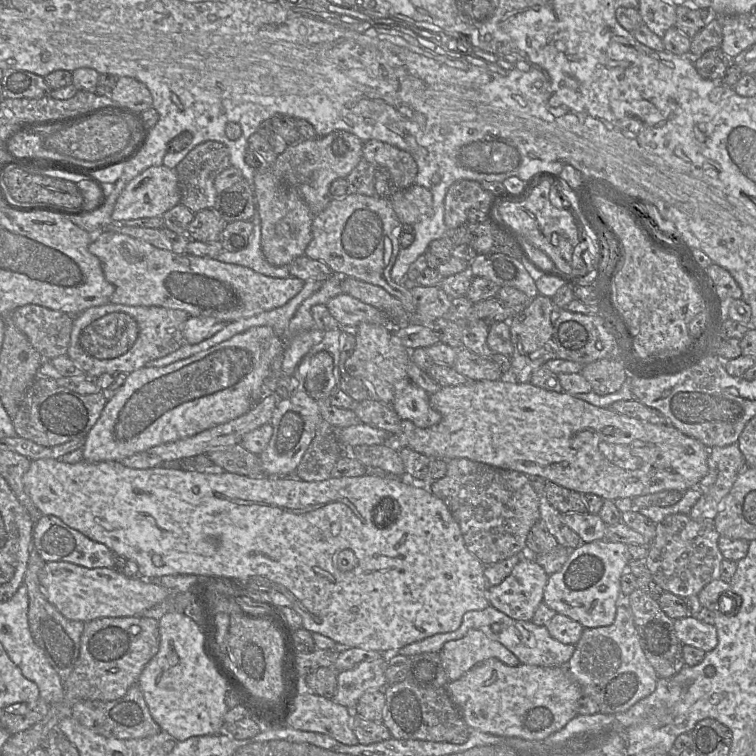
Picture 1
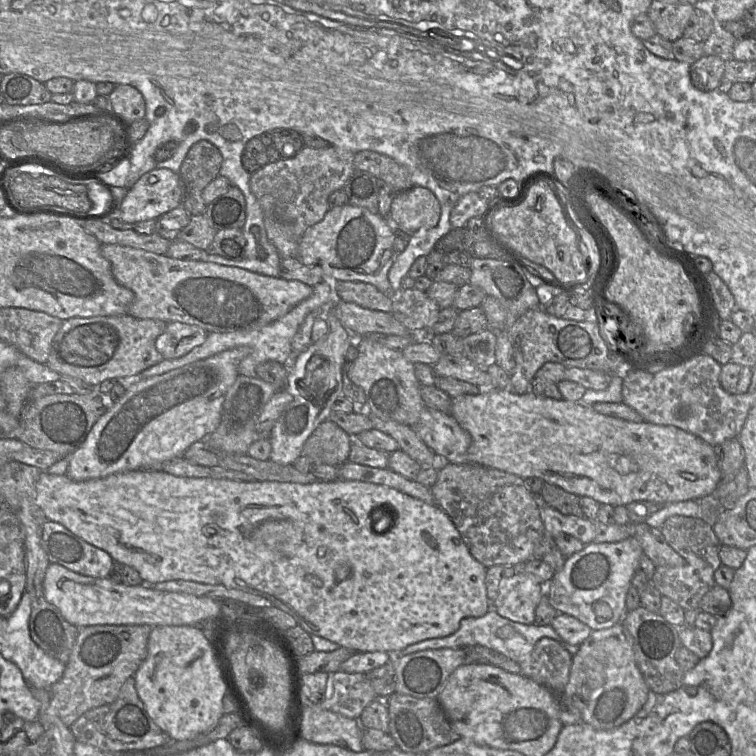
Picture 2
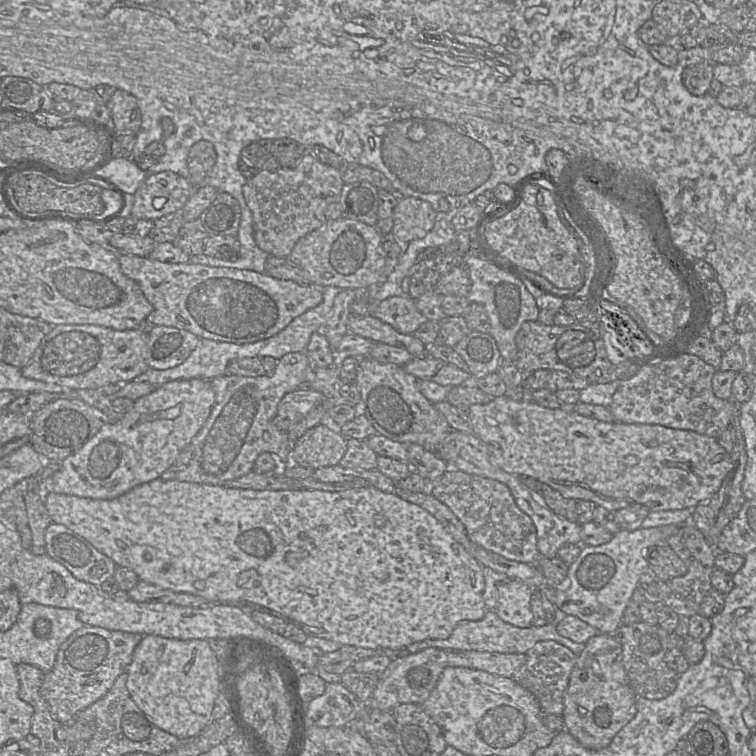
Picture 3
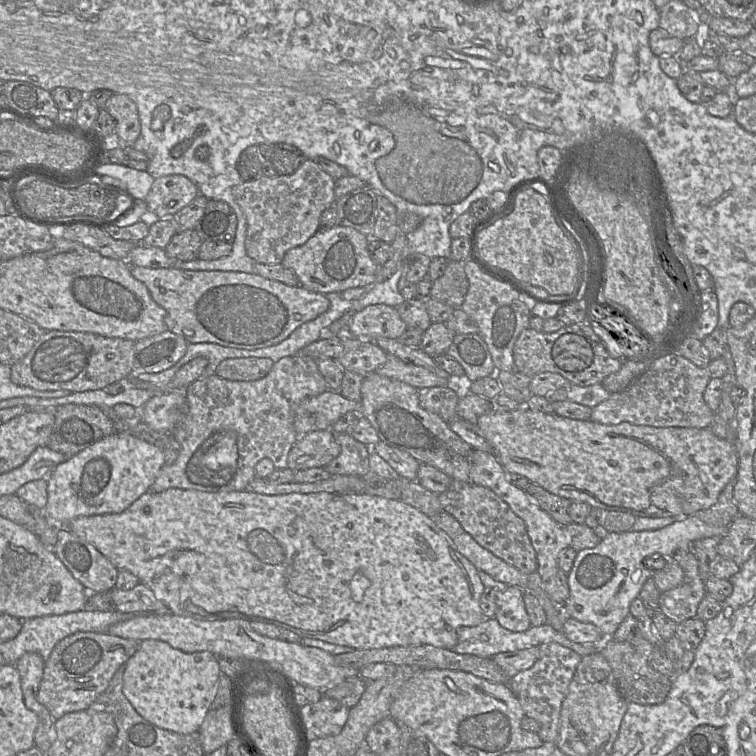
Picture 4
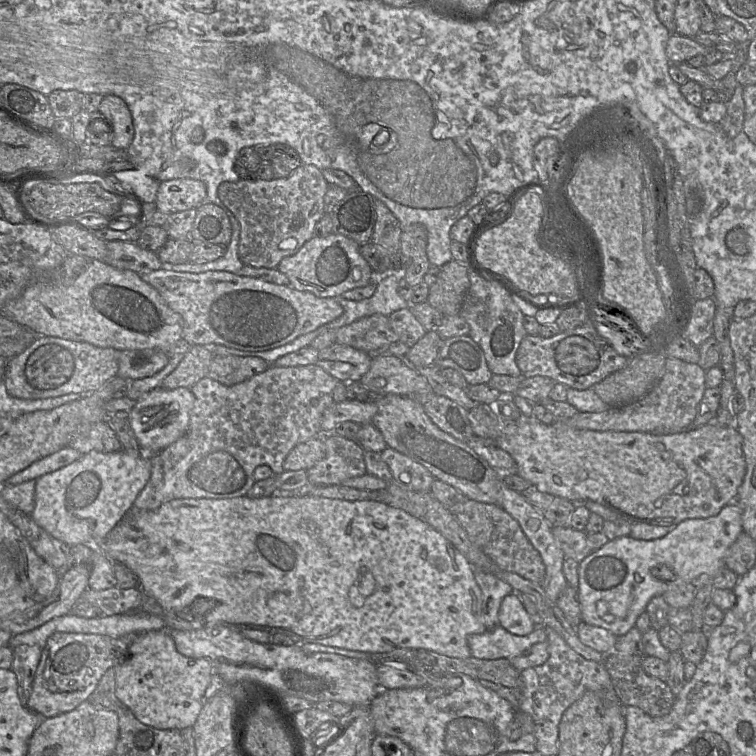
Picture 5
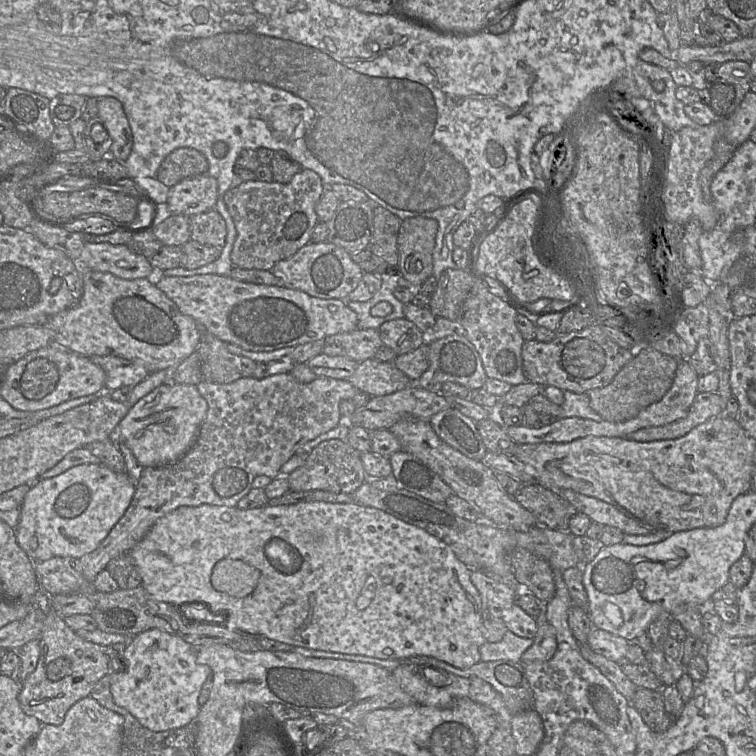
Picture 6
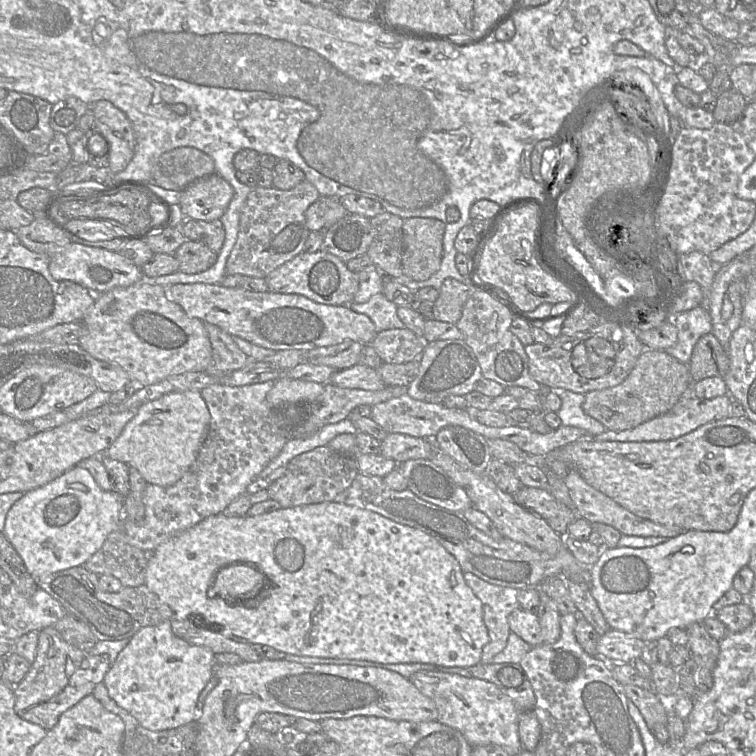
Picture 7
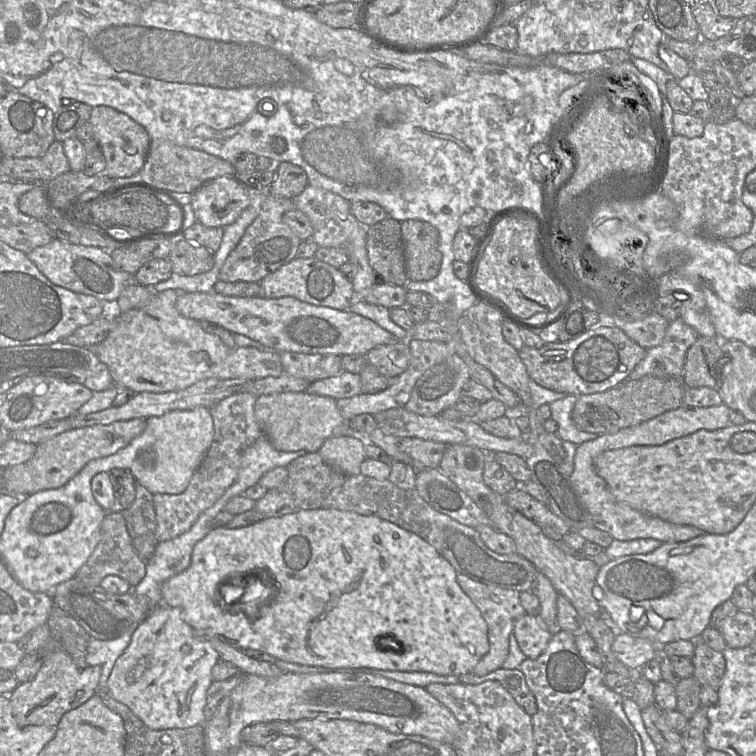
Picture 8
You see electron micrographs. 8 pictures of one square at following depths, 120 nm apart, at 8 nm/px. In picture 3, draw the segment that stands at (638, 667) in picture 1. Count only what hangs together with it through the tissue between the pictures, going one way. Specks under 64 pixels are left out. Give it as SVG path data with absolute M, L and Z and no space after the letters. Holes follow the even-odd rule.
M613 634L590 638L571 672L564 695L563 719L569 732L583 747L600 750L628 724L637 712L637 696L631 689L622 663L622 646Z

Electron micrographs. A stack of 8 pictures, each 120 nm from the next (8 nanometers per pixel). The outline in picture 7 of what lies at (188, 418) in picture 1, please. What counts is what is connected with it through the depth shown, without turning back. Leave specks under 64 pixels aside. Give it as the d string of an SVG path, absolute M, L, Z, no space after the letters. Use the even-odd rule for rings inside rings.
M75 466L66 473L64 473L59 478L54 481L34 489L32 491L26 492L14 505L10 508L6 515L5 525L3 534L6 539L10 542L13 548L16 550L18 555L23 560L28 572L36 581L42 576L48 576L50 574L67 570L77 566L83 566L92 555L94 555L104 544L108 535L119 528L122 524L123 519L123 509L124 509L124 500L125 497L119 495L117 492L103 491L95 482L94 478L91 476L90 472L79 466Z

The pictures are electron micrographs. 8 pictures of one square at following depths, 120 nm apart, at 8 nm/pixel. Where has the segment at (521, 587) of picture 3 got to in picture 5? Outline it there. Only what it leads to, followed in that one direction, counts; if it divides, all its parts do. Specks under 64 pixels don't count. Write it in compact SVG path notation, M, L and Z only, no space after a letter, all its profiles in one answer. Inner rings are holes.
M516 592L503 598L498 615L499 625L518 636L528 635L536 627Z

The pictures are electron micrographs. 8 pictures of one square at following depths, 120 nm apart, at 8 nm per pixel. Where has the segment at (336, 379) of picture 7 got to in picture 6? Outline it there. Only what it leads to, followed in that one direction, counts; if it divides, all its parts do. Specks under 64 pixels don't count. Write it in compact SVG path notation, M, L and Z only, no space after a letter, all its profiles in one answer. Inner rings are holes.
M375 358L359 363L348 381L370 397L393 394L413 384L394 362L382 362Z

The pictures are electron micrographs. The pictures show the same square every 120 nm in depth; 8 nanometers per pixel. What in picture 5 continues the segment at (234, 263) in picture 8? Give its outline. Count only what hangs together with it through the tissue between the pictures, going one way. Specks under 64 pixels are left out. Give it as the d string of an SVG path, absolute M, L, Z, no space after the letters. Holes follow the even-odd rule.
M302 164L286 178L221 183L218 196L240 224L238 255L242 263L255 268L277 268L283 258L294 255L314 237L314 228L325 214L324 196L328 187L322 171L311 164Z

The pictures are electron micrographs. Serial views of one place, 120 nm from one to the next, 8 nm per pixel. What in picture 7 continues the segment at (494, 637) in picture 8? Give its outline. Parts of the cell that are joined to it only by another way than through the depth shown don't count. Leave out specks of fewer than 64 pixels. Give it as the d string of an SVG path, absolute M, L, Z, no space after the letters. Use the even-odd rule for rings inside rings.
M464 572L463 577L466 584L470 587L476 597L482 602L483 621L489 635L489 642L482 649L480 663L491 663L491 659L496 654L501 652L507 644L509 634L511 633L508 624L508 617L515 609L519 608L517 601L517 594L519 590L491 584L470 572Z

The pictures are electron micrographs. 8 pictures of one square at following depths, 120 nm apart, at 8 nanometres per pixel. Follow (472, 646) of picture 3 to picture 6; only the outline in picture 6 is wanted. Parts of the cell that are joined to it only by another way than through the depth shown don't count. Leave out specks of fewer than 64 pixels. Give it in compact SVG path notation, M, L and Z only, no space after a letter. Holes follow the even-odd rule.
M507 631L499 642L485 642L479 648L480 661L510 660L520 662L521 655L533 644L534 639L523 638Z

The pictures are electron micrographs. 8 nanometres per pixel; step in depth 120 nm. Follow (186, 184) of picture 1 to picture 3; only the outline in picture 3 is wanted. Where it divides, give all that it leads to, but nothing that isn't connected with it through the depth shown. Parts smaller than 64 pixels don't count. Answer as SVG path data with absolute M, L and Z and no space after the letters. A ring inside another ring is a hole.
M200 140L191 147L187 159L188 180L193 185L194 190L206 185L206 178L214 167L216 160L217 154L212 143Z

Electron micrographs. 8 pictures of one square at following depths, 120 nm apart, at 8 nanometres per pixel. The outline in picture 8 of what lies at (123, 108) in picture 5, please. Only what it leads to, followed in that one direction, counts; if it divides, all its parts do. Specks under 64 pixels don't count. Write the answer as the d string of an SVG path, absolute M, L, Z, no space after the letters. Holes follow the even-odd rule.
M108 105L93 106L89 121L93 127L93 137L99 144L99 149L105 158L105 174L111 178L139 174L151 145L146 129L126 113Z

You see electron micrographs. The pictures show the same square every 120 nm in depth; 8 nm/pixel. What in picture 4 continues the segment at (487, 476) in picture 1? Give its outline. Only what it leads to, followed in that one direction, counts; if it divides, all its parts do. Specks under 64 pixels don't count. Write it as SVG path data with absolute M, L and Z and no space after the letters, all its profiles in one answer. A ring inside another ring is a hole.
M452 480L449 488L438 495L438 499L443 509L456 518L482 547L523 573L537 572L536 552L524 521L491 489L472 482Z

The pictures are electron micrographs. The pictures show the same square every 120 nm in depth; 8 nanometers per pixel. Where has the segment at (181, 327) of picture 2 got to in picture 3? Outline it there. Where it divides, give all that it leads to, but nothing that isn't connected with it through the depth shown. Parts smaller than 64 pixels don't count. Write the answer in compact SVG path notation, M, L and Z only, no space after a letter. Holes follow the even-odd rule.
M168 326L149 329L144 358L149 368L167 370L182 364L197 347L200 338L193 333Z

